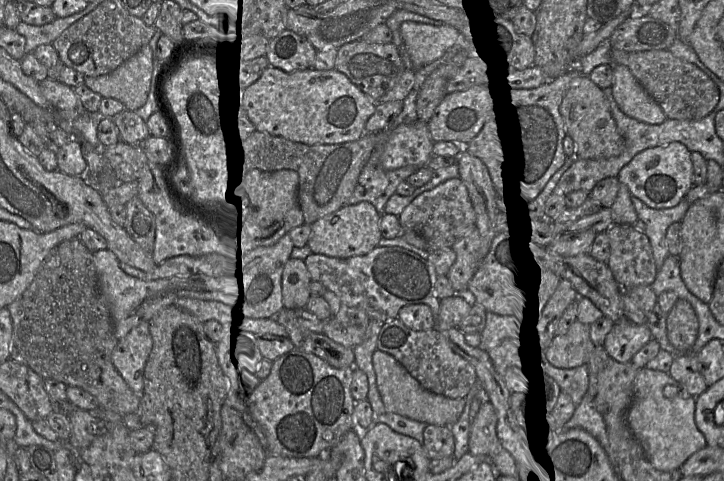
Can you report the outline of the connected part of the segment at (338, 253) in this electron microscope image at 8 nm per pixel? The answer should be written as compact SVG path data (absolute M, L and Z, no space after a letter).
M368 201L344 205L311 224L312 232L307 244L312 253L330 257L349 258L365 255L377 247L383 238L380 219L381 214Z

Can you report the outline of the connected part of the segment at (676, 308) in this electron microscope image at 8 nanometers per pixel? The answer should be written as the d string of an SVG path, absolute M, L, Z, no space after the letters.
M678 299L667 314L667 337L679 354L691 353L698 335L698 318L691 304Z

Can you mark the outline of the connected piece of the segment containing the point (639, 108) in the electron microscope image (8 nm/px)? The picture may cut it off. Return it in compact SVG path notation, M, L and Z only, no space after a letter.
M614 65L612 91L620 110L640 122L659 125L667 116L659 104L644 90L630 69Z

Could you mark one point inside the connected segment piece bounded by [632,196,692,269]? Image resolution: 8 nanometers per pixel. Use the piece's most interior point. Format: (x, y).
(657, 221)

